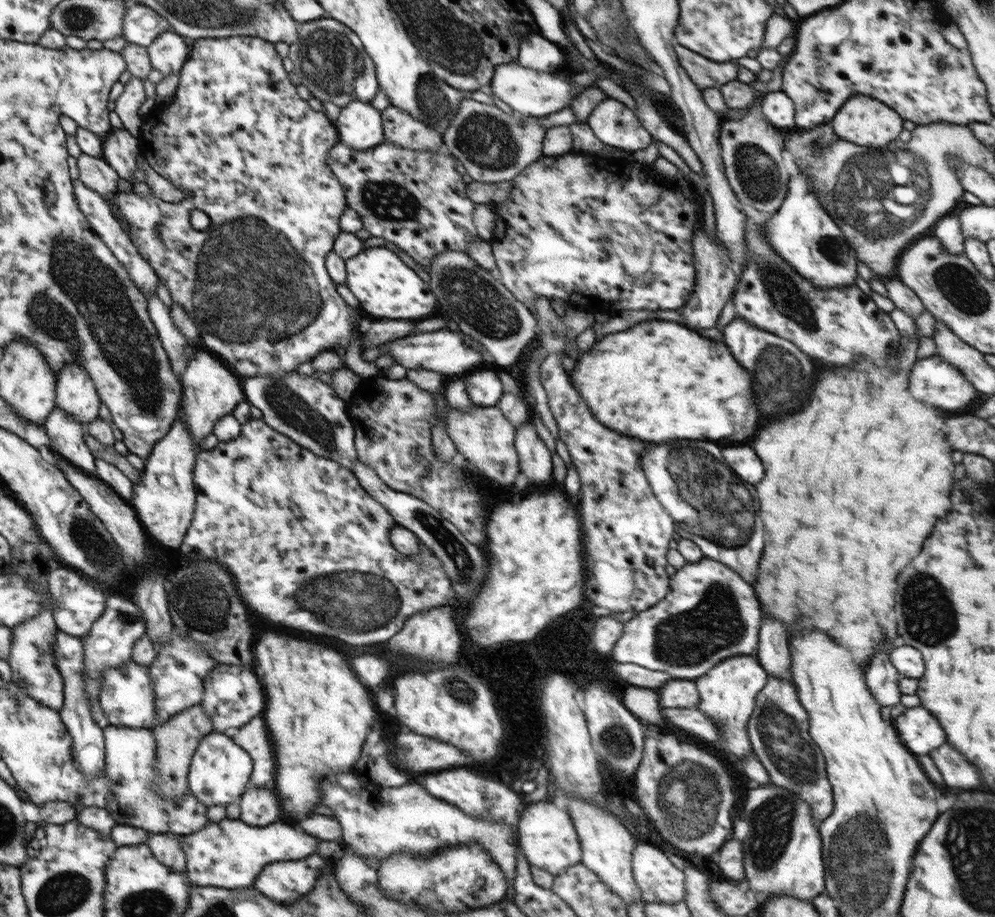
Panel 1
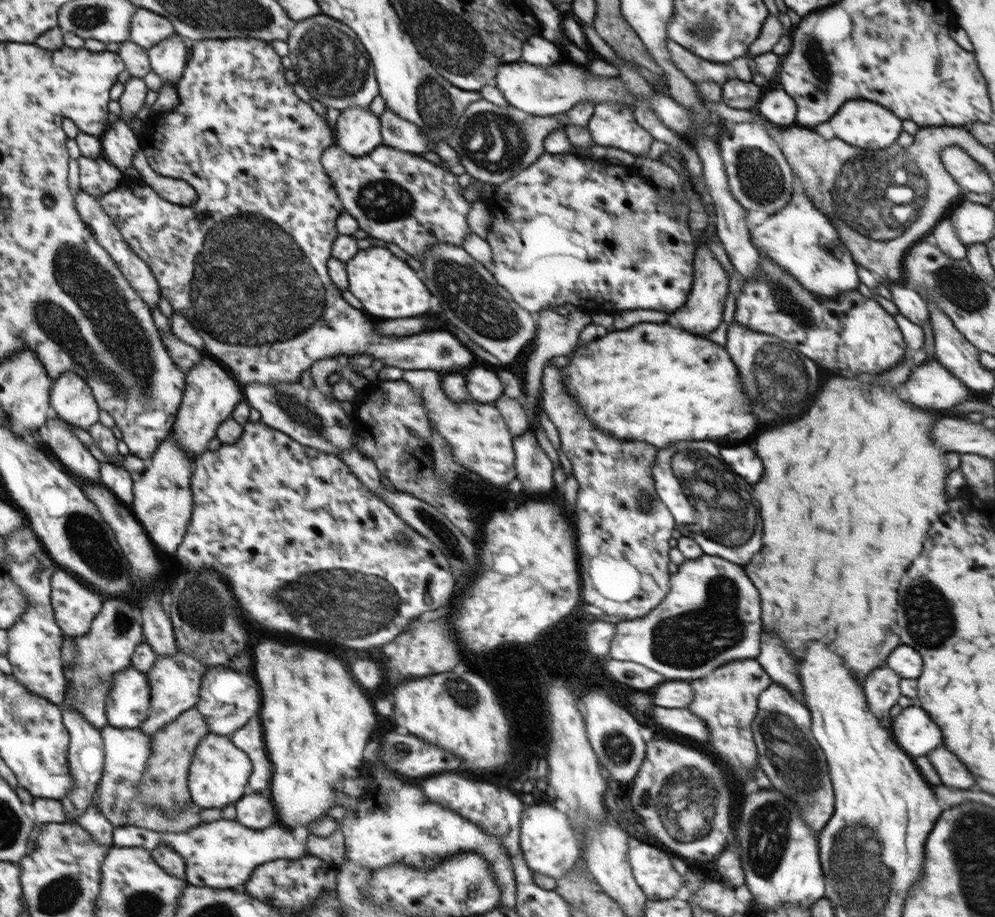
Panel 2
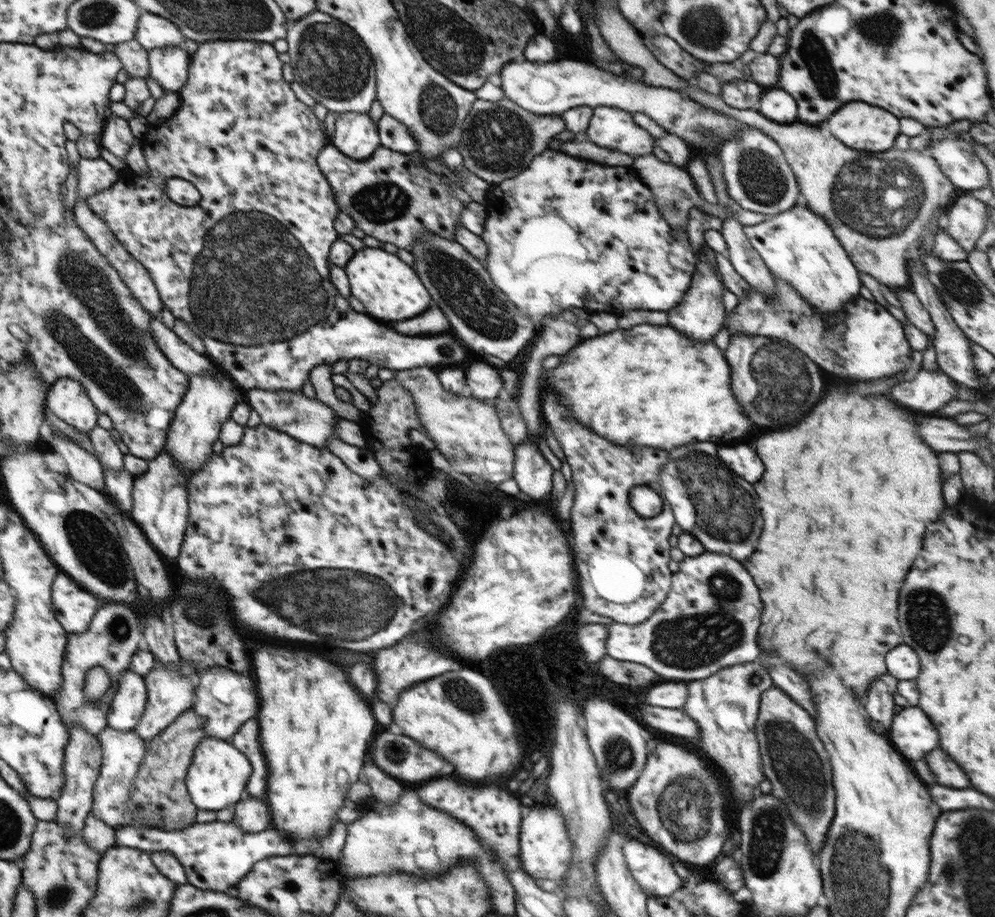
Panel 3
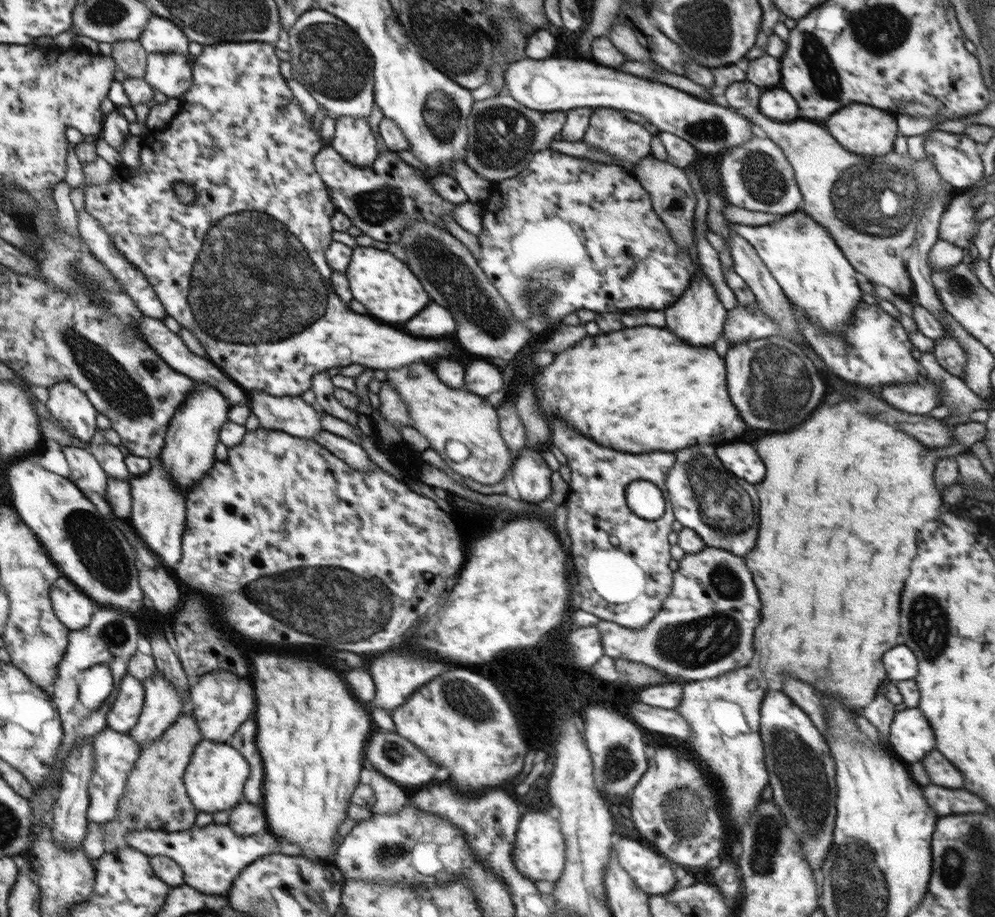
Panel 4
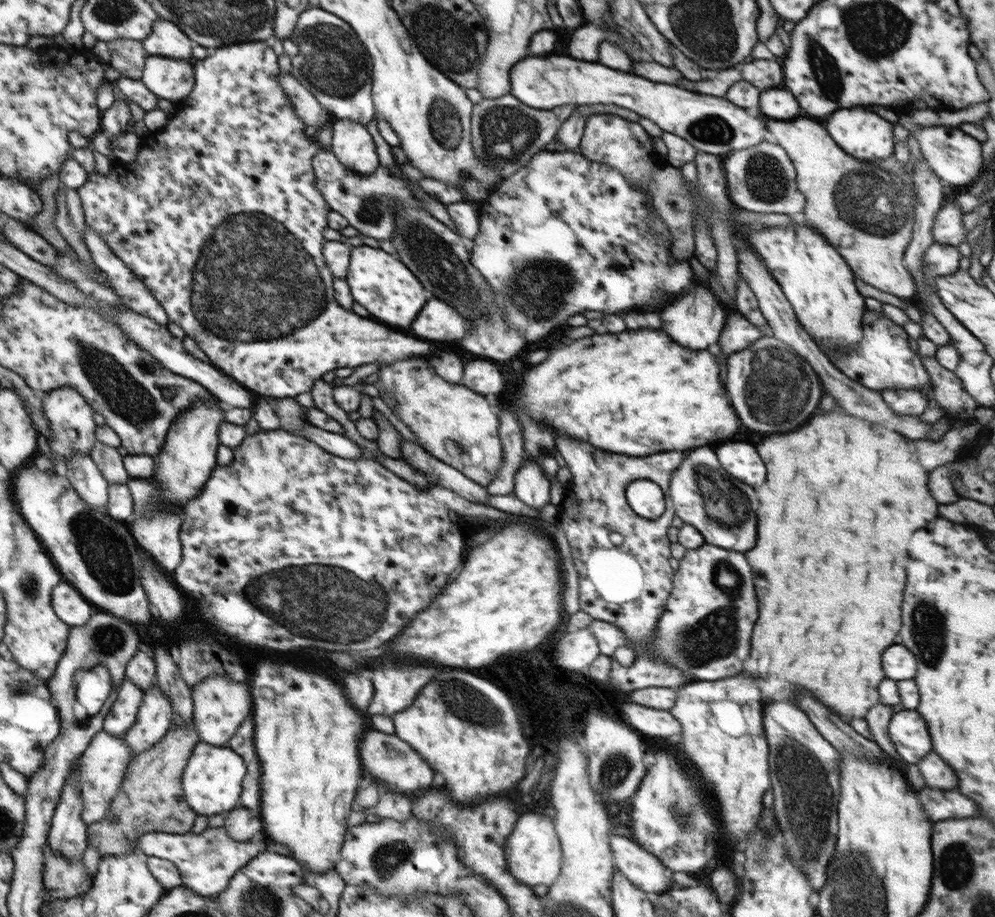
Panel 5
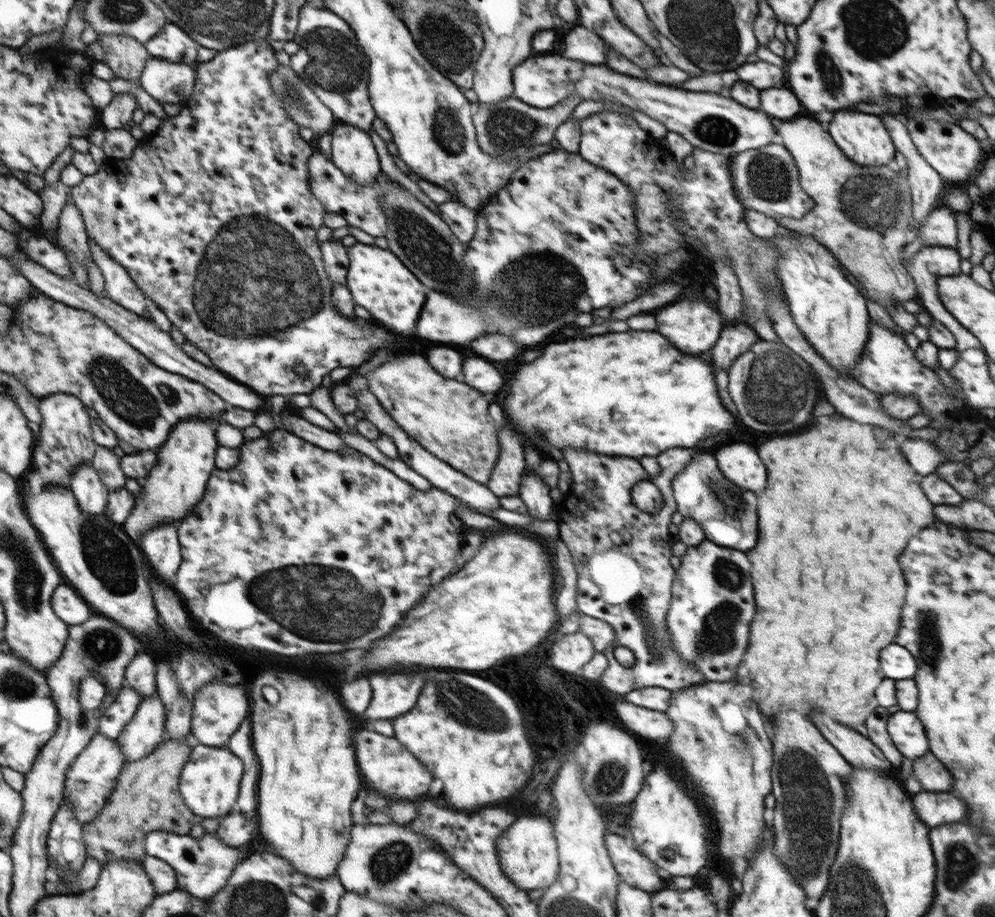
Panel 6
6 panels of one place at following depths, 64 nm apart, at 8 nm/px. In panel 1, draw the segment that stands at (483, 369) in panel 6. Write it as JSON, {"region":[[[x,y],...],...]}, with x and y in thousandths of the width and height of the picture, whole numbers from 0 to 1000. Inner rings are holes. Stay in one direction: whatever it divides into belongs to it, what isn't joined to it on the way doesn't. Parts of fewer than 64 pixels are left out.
{"region":[[[476,406],[465,411],[472,436],[478,443],[499,443],[508,429],[505,415],[496,406]]]}

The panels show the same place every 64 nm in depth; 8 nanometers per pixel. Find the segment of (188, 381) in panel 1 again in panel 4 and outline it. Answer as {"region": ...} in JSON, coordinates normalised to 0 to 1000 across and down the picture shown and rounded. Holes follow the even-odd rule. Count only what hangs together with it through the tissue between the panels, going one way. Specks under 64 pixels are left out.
{"region":[[[197,415],[197,425],[189,431],[184,443],[176,449],[171,469],[167,474],[167,489],[159,498],[167,511],[171,514],[176,530],[188,539],[189,533],[196,530],[205,518],[209,517],[216,506],[216,490],[220,483],[222,465],[231,458],[229,449],[232,447],[229,433],[225,433],[217,422]]]}

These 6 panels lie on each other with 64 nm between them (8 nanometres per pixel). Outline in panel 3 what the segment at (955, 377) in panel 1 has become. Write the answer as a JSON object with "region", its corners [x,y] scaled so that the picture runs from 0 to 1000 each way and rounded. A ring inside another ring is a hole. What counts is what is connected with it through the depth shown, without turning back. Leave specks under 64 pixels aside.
{"region":[[[925,402],[919,414],[907,415],[894,424],[894,434],[903,436],[911,446],[927,451],[941,449],[963,432],[960,414],[945,402]]]}

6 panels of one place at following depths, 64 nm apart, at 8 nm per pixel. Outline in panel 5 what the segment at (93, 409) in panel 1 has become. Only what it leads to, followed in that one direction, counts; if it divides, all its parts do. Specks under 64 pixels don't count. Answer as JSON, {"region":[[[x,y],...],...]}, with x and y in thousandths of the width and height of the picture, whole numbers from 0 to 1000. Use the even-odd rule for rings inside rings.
{"region":[[[60,422],[48,427],[48,433],[42,436],[44,453],[51,465],[51,473],[46,474],[49,489],[55,499],[69,502],[73,495],[85,495],[88,497],[91,490],[95,487],[96,462],[94,462],[94,447],[92,441],[84,435],[82,429],[72,422]]]}

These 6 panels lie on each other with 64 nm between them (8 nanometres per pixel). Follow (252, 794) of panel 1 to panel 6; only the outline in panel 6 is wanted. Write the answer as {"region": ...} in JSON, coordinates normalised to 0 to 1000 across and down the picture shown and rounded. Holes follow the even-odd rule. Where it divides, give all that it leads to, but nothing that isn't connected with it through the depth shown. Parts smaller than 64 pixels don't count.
{"region":[[[237,884],[233,889],[226,890],[220,897],[217,911],[233,924],[242,924],[243,921],[249,921],[249,918],[253,916],[253,909],[258,906],[258,894],[251,893],[245,887]]]}

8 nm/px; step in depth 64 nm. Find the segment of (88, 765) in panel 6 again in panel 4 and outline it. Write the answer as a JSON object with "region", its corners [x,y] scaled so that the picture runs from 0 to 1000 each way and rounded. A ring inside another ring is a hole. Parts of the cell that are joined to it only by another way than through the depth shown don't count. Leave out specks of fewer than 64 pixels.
{"region":[[[111,793],[93,804],[92,812],[94,812],[94,842],[88,857],[90,879],[88,879],[86,891],[89,895],[111,897],[119,890],[119,884],[117,884],[119,875],[125,866],[127,851],[131,842],[135,840],[135,833],[140,828],[143,816],[129,799],[117,798]]]}

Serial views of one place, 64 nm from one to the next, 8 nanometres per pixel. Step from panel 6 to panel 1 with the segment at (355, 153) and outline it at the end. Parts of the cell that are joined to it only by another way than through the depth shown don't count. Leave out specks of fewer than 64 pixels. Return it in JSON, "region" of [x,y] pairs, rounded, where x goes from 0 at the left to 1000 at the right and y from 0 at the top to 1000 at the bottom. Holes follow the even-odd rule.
{"region":[[[356,109],[346,115],[336,134],[340,141],[341,155],[356,164],[367,165],[387,154],[383,120],[376,118],[373,110]]]}

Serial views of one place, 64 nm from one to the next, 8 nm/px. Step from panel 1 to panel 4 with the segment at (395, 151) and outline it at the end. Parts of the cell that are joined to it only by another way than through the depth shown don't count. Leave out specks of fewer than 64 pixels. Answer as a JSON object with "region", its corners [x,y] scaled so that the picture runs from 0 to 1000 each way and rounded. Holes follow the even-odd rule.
{"region":[[[333,159],[326,161],[316,171],[316,181],[322,189],[330,213],[338,229],[347,233],[354,245],[376,262],[402,267],[404,253],[417,243],[431,243],[449,250],[448,238],[455,238],[458,222],[447,218],[434,205],[433,189],[422,191],[410,180],[399,166],[380,167],[374,180],[360,182],[344,172]]]}

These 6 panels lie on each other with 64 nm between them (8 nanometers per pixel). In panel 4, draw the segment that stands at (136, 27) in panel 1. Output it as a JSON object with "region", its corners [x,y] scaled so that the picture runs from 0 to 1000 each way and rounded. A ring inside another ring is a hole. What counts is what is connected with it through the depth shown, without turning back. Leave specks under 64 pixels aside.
{"region":[[[153,17],[140,45],[149,59],[154,57],[189,59],[189,40],[180,28],[165,19]]]}

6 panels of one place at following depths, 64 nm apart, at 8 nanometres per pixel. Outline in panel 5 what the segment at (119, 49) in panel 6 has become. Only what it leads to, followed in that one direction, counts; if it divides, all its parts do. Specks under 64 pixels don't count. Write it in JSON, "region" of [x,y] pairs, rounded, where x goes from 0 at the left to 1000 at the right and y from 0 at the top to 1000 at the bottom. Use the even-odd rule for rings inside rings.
{"region":[[[117,41],[107,48],[111,56],[111,72],[121,77],[123,84],[144,86],[144,77],[151,58],[145,52],[143,45]]]}

